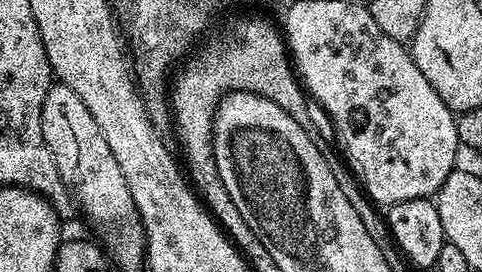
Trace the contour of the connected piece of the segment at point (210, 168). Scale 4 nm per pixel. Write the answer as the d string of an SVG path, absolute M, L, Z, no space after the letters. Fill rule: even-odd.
M238 18L231 26L224 27L222 35L212 39L203 48L202 54L197 54L195 53L173 75L172 85L168 90L172 130L176 138L178 134L178 142L182 145L181 157L184 159L184 166L191 183L220 180L214 155L212 108L217 107L219 98L229 91L253 90L261 98L280 104L280 108L284 108L284 112L288 112L288 116L292 116L296 124L304 127L311 125L311 103L292 65L283 31L279 27L277 30L268 19Z

